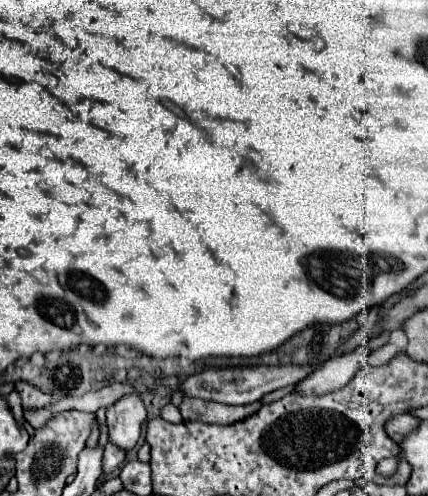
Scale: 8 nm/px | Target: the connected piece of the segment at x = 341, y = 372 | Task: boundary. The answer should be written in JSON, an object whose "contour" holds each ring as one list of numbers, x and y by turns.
{"contour":[[361,346,353,353,327,361,327,365,321,367,321,371,317,369,305,381,297,383,297,393,323,395,323,393,341,389,343,385,349,383,349,377,353,377,357,369,367,366,367,355,369,354,370,350,366,346]]}

